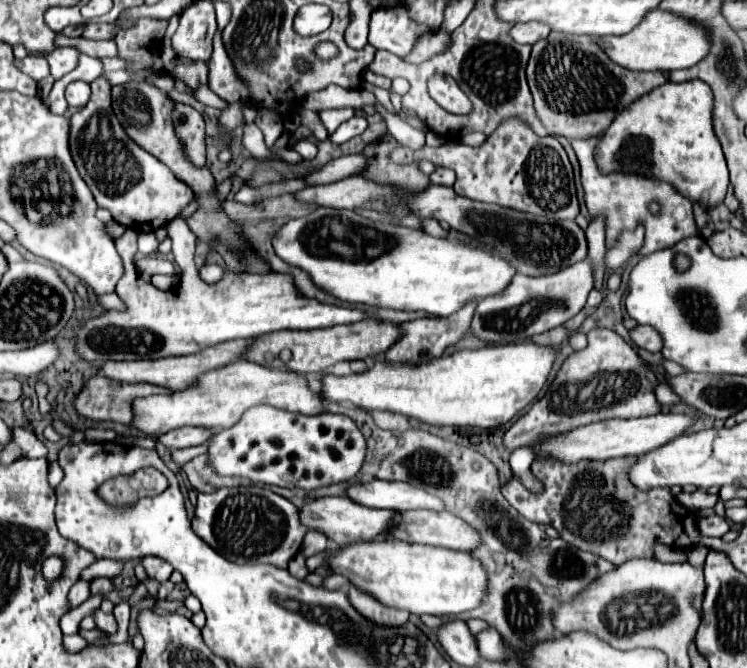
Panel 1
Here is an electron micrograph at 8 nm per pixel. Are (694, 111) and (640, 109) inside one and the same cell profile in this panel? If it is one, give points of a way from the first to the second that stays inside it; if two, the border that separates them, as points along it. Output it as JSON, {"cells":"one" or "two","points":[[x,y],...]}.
{"cells":"one","points":[[677,134]]}

